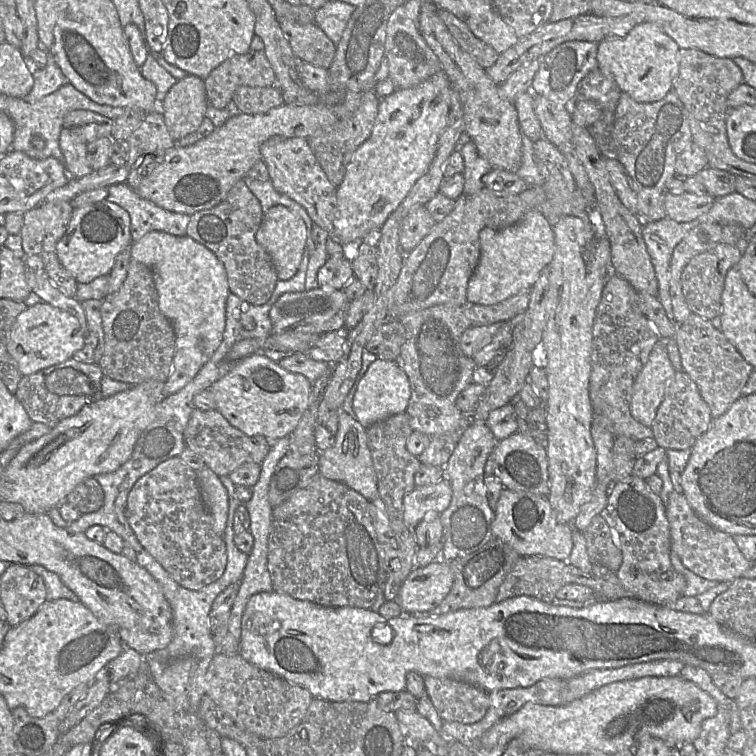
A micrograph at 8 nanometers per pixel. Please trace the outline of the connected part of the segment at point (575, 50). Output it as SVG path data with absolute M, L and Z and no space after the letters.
M572 40L563 42L540 59L539 69L530 92L555 103L571 105L575 101L578 85L591 71L598 69L597 42Z

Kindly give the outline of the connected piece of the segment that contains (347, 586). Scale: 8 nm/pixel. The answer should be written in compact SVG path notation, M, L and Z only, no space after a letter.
M315 474L303 488L272 510L267 568L274 591L324 607L369 609L387 580L384 550L377 540L370 502L347 485Z

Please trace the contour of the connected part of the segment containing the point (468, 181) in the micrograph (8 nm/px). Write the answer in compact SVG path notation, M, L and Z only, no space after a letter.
M473 142L462 145L458 151L464 159L463 195L473 195L484 188L482 177L493 170L493 167L479 156Z

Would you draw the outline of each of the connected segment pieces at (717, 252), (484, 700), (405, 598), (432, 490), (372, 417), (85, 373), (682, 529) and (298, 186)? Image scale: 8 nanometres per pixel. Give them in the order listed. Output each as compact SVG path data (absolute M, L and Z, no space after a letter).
M718 244L715 248L693 257L681 274L682 291L686 303L693 314L706 320L719 317L722 310L721 296L725 277L742 256L738 247Z
M424 676L427 696L443 722L473 724L489 707L489 693L451 678Z
M435 560L425 567L414 567L394 601L404 613L429 615L449 594L452 585L453 573L449 564Z
M443 478L434 485L416 487L403 499L403 520L408 528L414 528L429 512L441 514L452 499L451 483Z
M377 358L370 364L360 379L353 397L353 412L356 420L368 428L376 422L382 421L392 415L404 413L410 398L410 386L407 375L398 367L395 361Z
M70 358L42 369L20 380L14 396L22 404L32 422L53 428L61 420L77 414L82 407L103 398L102 370L98 364L86 364Z
M671 492L666 507L669 522L671 551L675 552L683 566L695 575L718 583L729 582L743 577L754 562L749 562L732 536L721 532L703 521L691 508L685 495L681 492Z
M272 136L262 143L260 152L274 188L300 204L311 219L331 237L337 212L337 187L331 183L321 168L307 139Z

